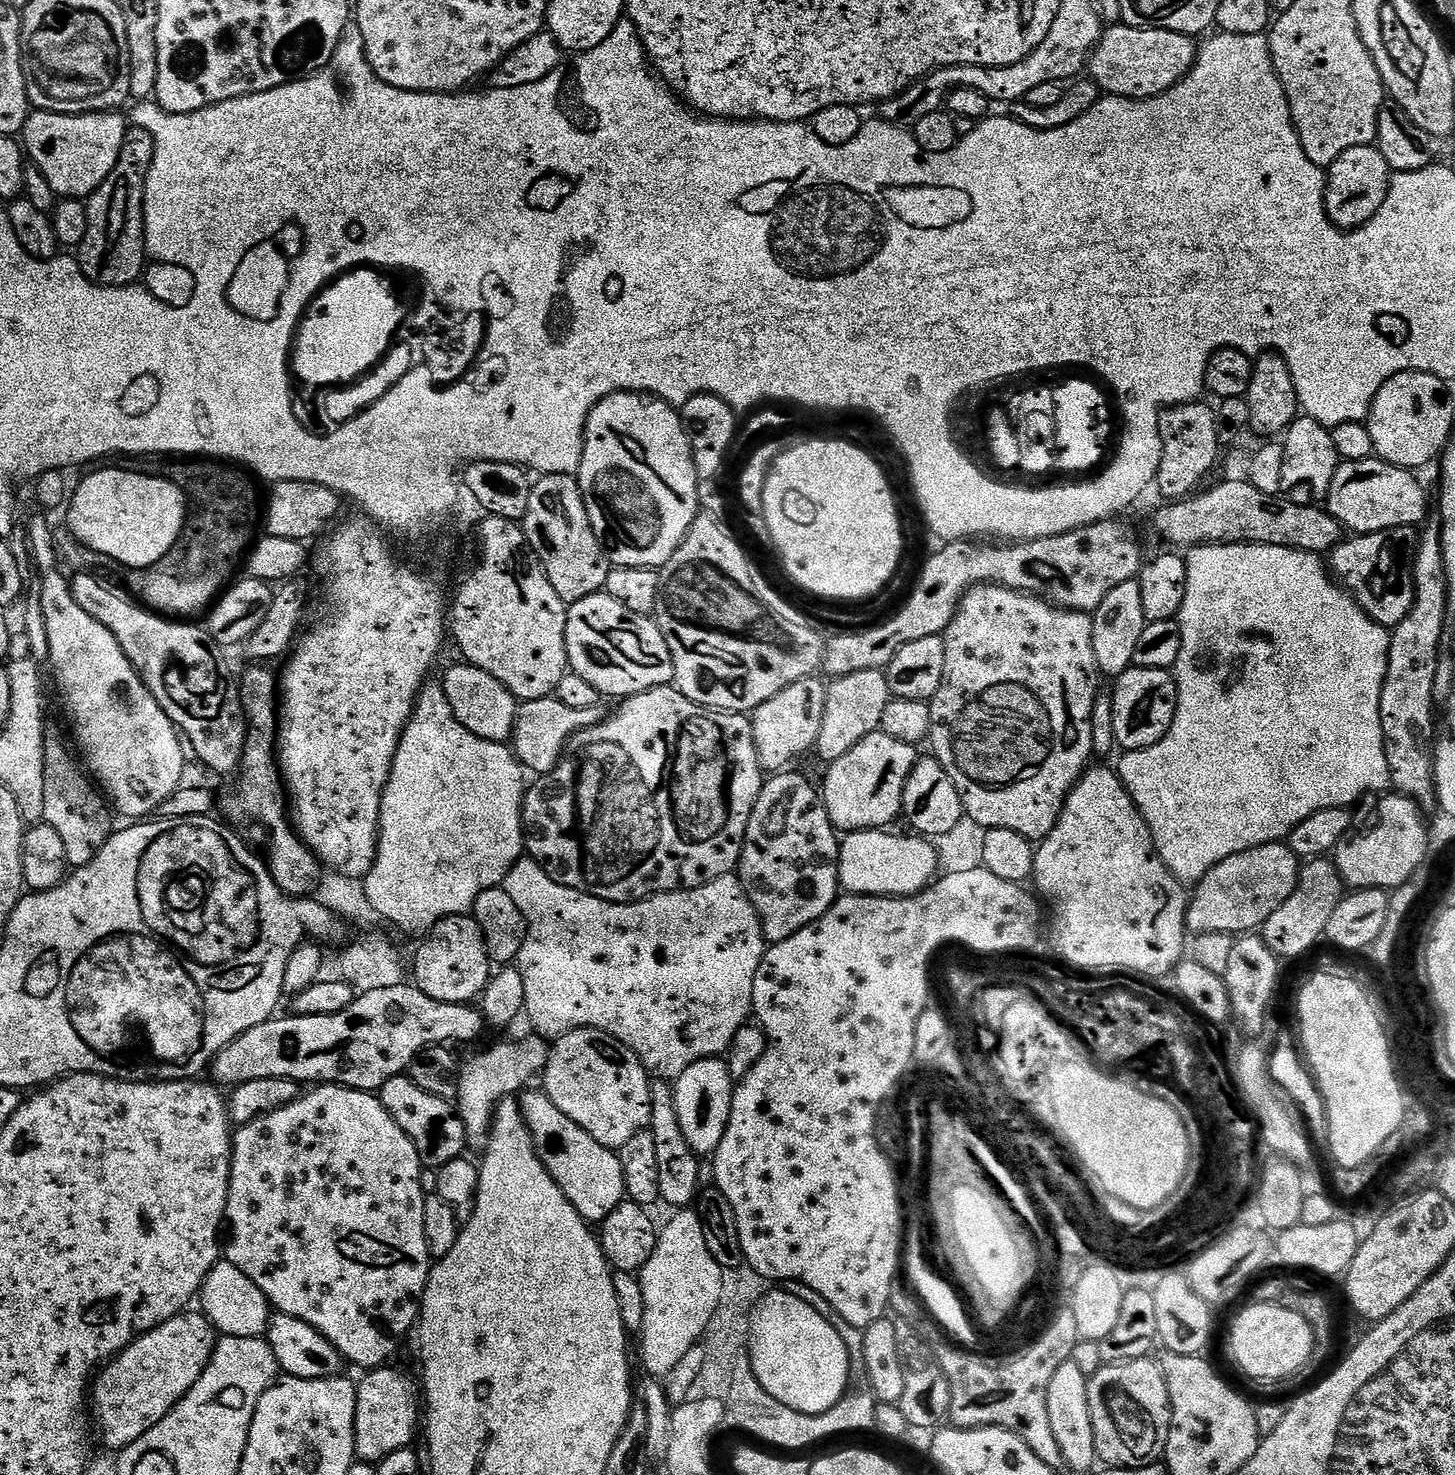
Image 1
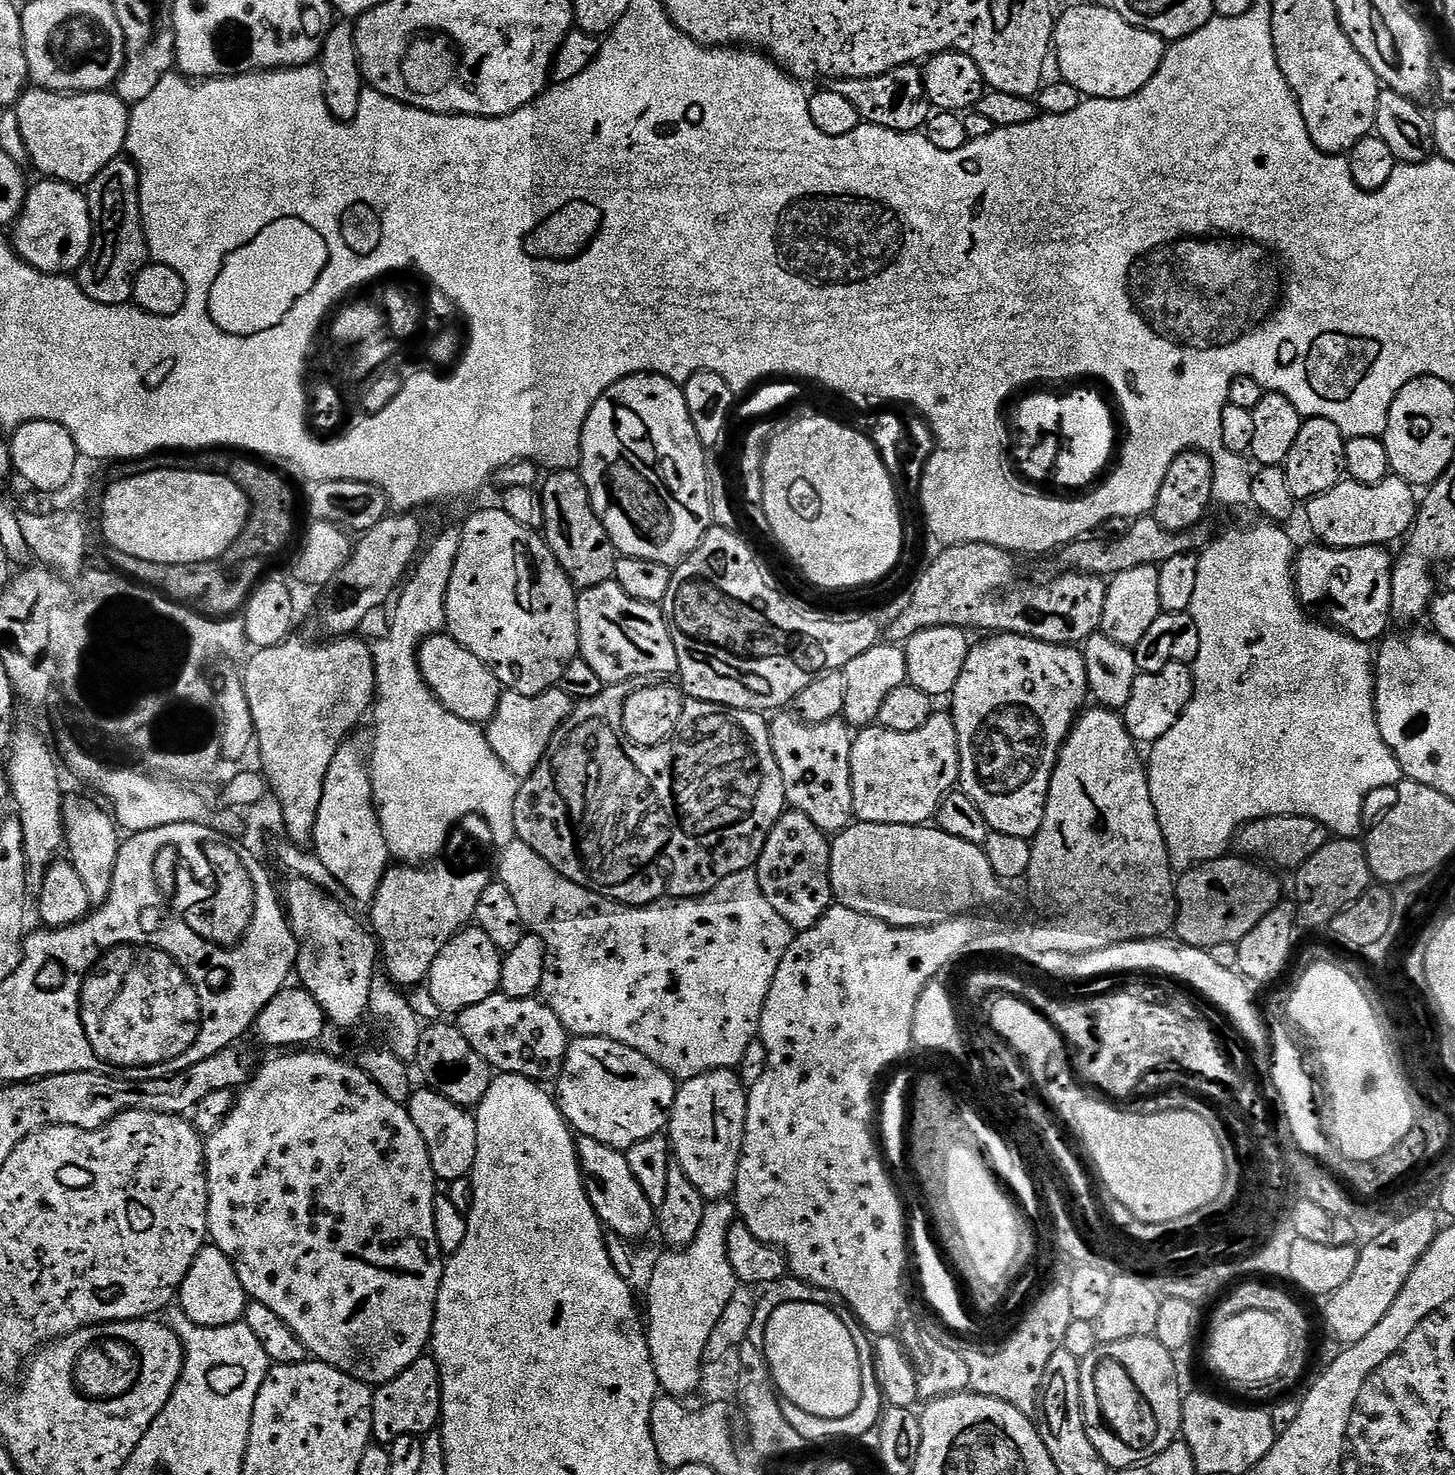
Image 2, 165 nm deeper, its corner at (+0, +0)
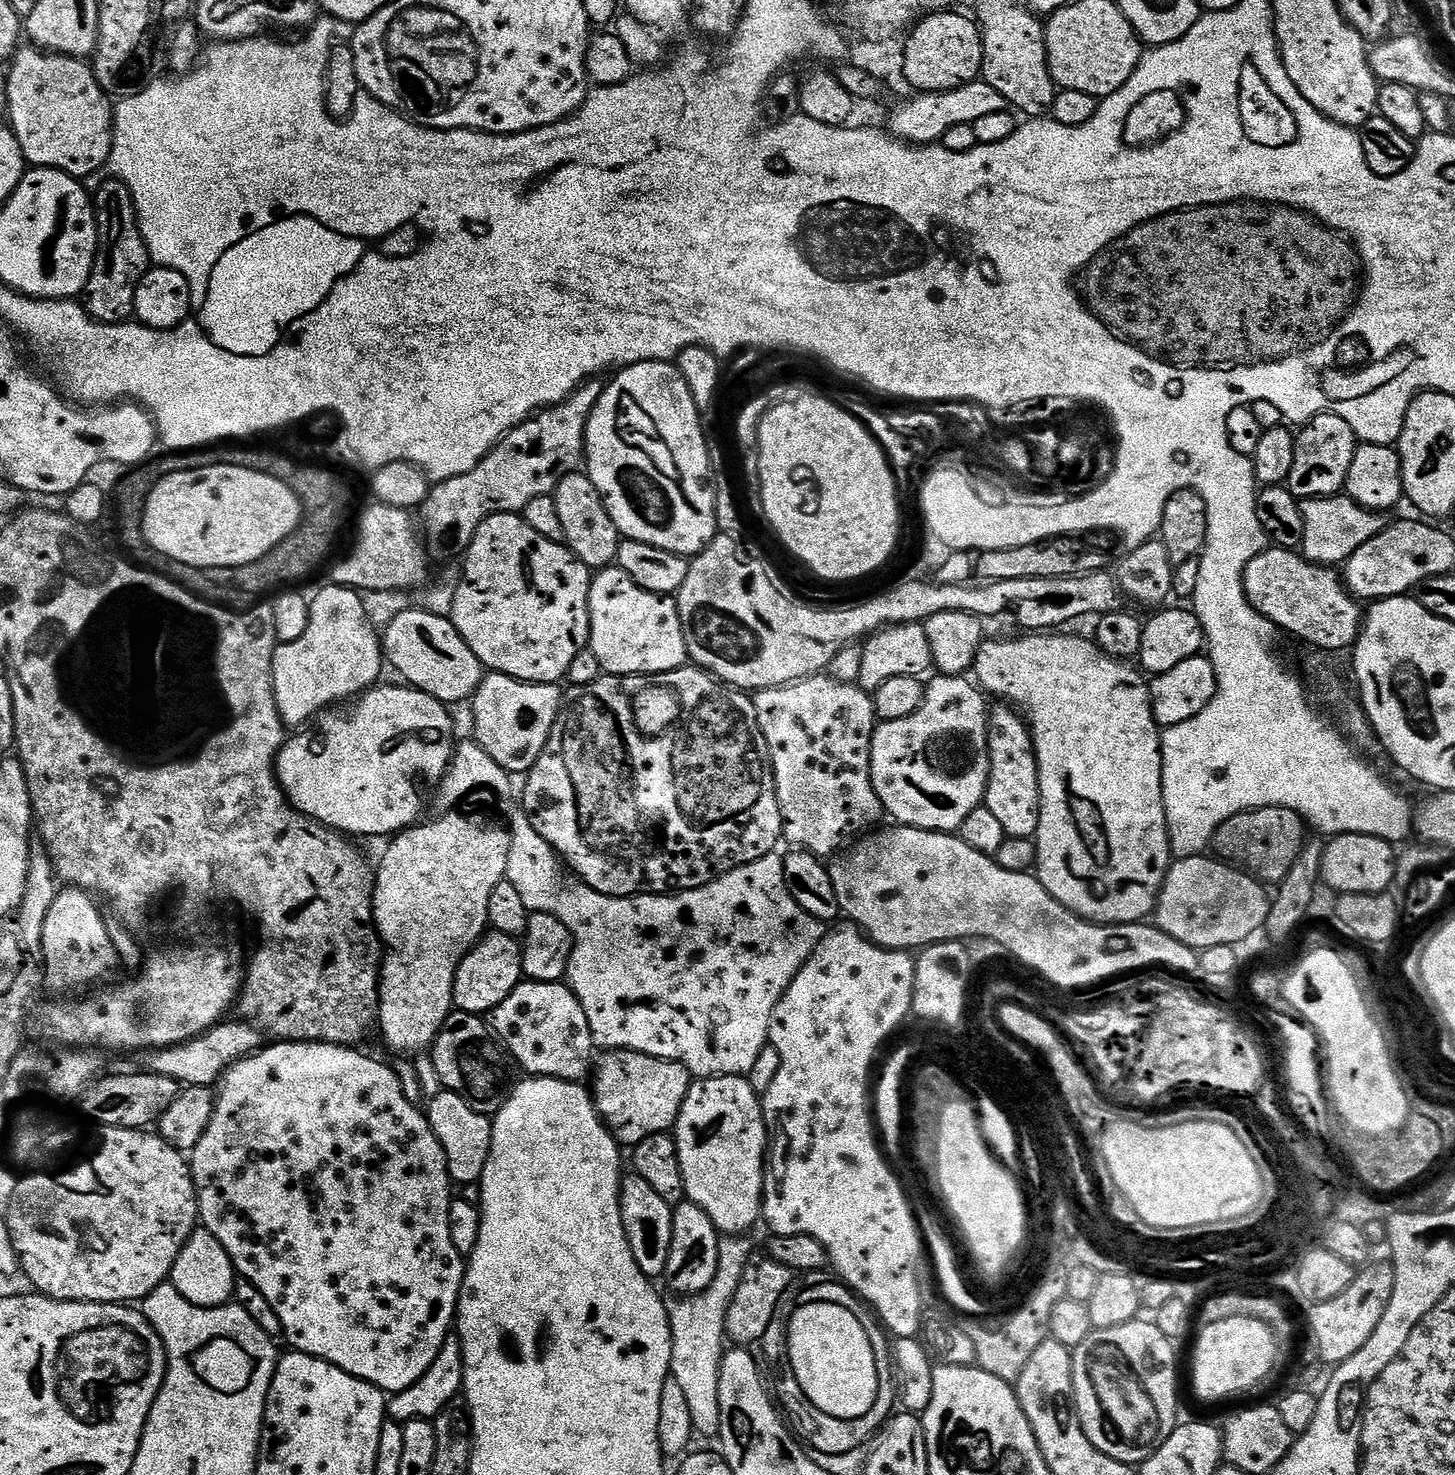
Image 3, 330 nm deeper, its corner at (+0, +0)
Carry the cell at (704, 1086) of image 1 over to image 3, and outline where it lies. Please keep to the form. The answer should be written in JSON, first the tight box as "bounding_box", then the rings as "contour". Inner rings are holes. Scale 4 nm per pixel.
{"bounding_box":[674,1076,768,1236],"contour":[[[705,1076],[693,1079],[690,1090],[686,1094],[686,1102],[682,1102],[682,1110],[676,1119],[674,1129],[676,1145],[678,1146],[678,1162],[682,1166],[682,1178],[684,1179],[684,1195],[691,1203],[698,1205],[714,1222],[716,1231],[724,1236],[743,1236],[751,1233],[751,1228],[761,1223],[762,1209],[764,1206],[764,1166],[768,1155],[768,1127],[764,1121],[764,1105],[761,1093],[755,1092],[750,1082],[744,1076]]]}

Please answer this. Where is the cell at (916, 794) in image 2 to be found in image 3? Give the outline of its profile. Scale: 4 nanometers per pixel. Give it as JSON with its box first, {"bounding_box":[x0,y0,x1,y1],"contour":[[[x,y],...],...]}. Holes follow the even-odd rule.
{"bounding_box":[870,675,990,834],"contour":[[[933,675],[933,680],[927,681],[924,689],[924,701],[910,718],[898,718],[897,720],[886,720],[877,723],[876,733],[872,736],[872,753],[870,754],[870,766],[872,767],[872,781],[874,790],[882,802],[885,813],[889,817],[893,816],[897,825],[906,828],[921,828],[927,832],[946,832],[949,834],[959,833],[960,827],[976,808],[984,804],[984,795],[988,789],[988,779],[990,778],[990,750],[988,749],[988,714],[990,711],[989,701],[985,693],[971,679],[964,676],[942,676]]]}

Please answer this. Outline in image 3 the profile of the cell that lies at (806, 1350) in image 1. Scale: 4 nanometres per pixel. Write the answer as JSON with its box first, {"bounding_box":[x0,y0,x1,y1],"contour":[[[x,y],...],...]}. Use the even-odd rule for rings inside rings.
{"bounding_box":[788,1302,882,1419],"contour":[[[826,1302],[799,1305],[789,1322],[788,1358],[794,1378],[805,1391],[806,1398],[826,1414],[836,1419],[856,1419],[874,1406],[878,1390],[882,1387],[878,1380],[879,1368],[874,1358],[874,1346],[870,1338],[866,1338],[862,1322],[858,1322],[858,1318],[854,1318],[846,1307]]]}

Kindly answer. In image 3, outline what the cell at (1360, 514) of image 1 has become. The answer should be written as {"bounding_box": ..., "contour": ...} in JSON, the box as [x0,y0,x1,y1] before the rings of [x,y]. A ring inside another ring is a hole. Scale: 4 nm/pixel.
{"bounding_box":[1300,494,1386,565],"contour":[[[1346,494],[1300,500],[1300,509],[1304,523],[1302,554],[1313,564],[1343,565],[1354,554],[1354,550],[1366,546],[1366,542],[1370,542],[1370,538],[1374,538],[1386,526],[1385,513],[1358,506]]]}

